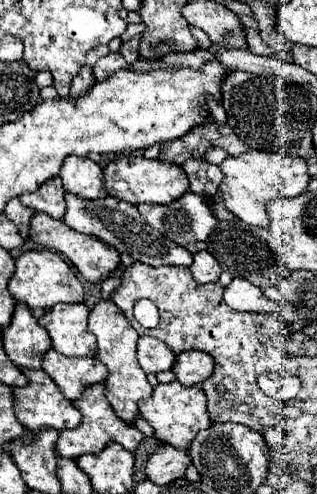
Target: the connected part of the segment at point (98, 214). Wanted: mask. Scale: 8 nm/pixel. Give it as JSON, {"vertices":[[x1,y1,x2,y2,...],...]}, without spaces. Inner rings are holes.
{"vertices":[[66,193,66,215,64,215,64,223,78,231,78,233,88,233,98,237,100,241,112,245,114,249,118,249,120,253,128,253,134,261,138,263,146,263,152,267,160,267,160,265,180,265,180,267,190,267,192,265,192,255,172,243,170,239,166,239,164,235,160,235,158,231,154,231,152,227,148,227,142,219,140,213,136,209,136,205,120,201,116,197,104,197,100,201,90,201,90,199,80,199,78,195]]}

